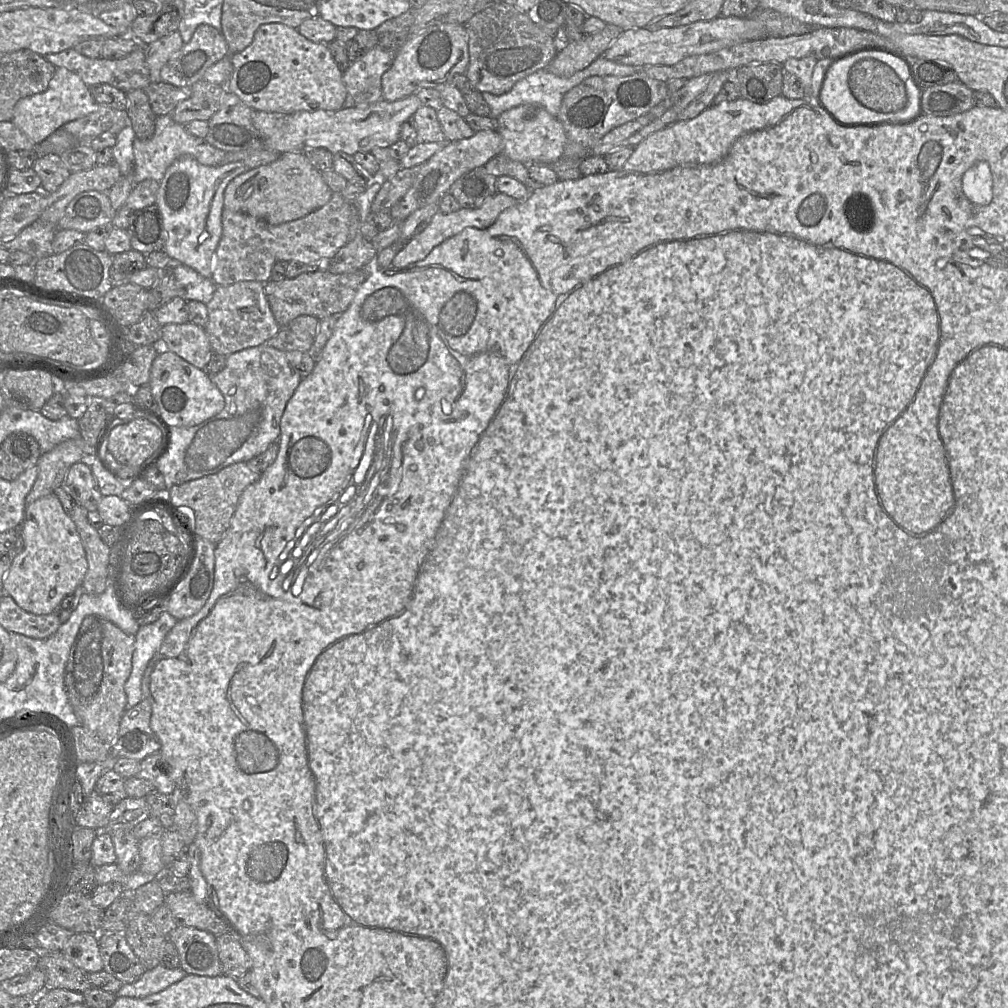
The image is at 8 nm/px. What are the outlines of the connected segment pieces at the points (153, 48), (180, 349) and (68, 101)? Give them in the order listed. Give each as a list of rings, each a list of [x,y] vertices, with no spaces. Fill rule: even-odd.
[[[176,31],[150,44],[141,45],[145,52],[151,83],[161,81],[160,71],[170,57],[184,45],[181,34]]]
[[[187,322],[161,328],[160,348],[174,352],[199,369],[205,369],[212,347],[204,328]]]
[[[58,67],[46,91],[22,98],[17,102],[12,122],[38,145],[67,122],[95,112],[99,106],[92,96],[90,87],[76,73]]]

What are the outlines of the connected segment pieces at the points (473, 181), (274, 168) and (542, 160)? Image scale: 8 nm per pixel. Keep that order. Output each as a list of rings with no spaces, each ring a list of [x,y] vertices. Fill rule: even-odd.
[[[484,166],[462,175],[451,186],[449,193],[461,208],[478,208],[497,193],[497,177],[489,174]]]
[[[283,153],[276,161],[250,169],[234,178],[225,189],[224,208],[264,220],[271,225],[280,225],[303,218],[326,205],[333,196],[332,190],[324,182],[321,173],[311,165],[305,153]]]
[[[525,104],[511,108],[496,119],[496,131],[503,140],[502,154],[523,164],[554,164],[561,159],[566,143],[566,134],[560,121],[543,107]]]

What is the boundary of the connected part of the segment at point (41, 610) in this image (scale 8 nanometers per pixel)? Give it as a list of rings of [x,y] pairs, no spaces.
[[[51,493],[26,505],[19,535],[22,550],[13,558],[4,577],[3,592],[26,612],[35,615],[54,613],[65,596],[81,587],[87,572],[86,554],[76,525],[59,498]]]

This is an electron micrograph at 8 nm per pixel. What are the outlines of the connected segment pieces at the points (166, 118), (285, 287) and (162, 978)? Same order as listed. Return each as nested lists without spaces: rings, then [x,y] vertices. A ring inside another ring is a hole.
[[[170,114],[157,116],[155,132],[150,139],[134,139],[133,153],[134,186],[147,179],[160,182],[167,168],[181,157],[190,156],[205,166],[219,166],[226,157],[226,152],[213,147],[205,139],[189,134],[185,126],[176,123]]]
[[[326,270],[303,273],[294,279],[283,278],[265,283],[265,294],[272,314],[281,328],[287,328],[299,316],[323,318],[342,314],[351,304],[359,286],[368,276],[368,270],[332,274]]]
[[[162,963],[151,970],[146,970],[136,982],[124,984],[115,994],[117,997],[144,998],[158,993],[168,986],[180,981],[188,973],[181,967],[167,968]]]

